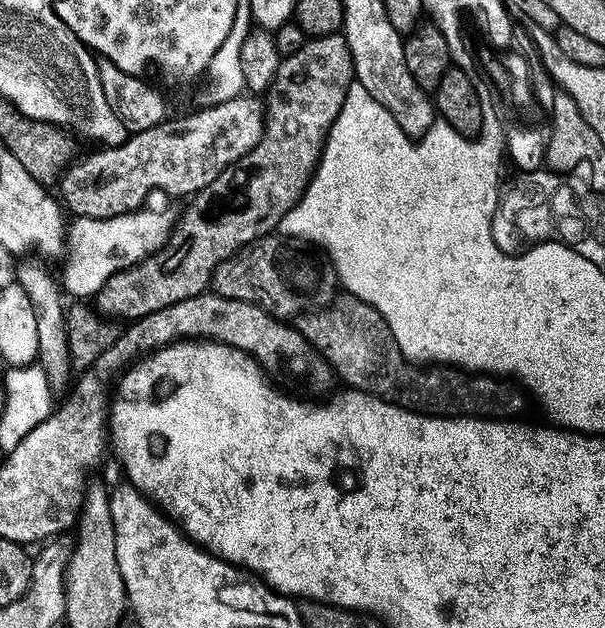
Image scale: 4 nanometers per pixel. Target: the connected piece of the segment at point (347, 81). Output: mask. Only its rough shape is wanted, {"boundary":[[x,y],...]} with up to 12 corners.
{"boundary":[[340,33],[281,60],[264,134],[161,249],[96,293],[131,323],[279,226],[356,72]]}

